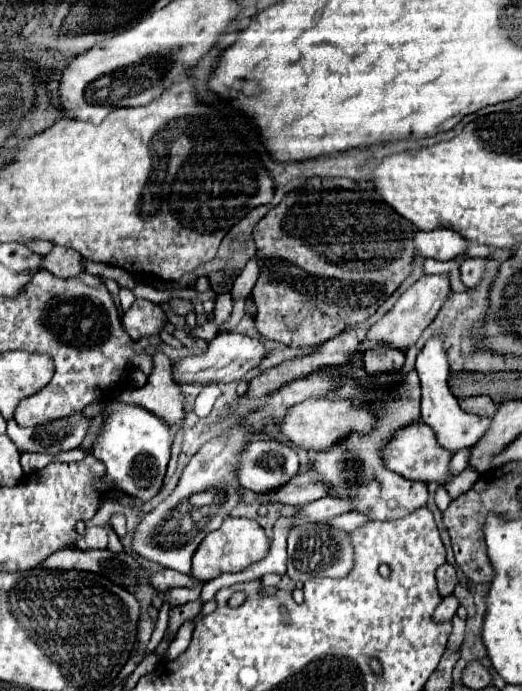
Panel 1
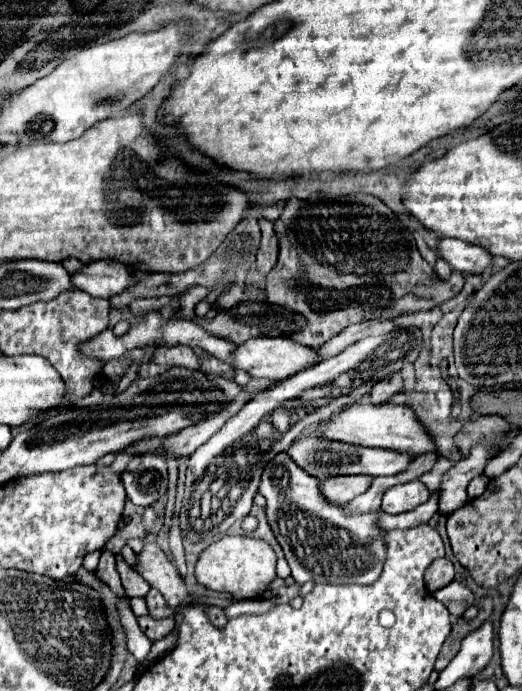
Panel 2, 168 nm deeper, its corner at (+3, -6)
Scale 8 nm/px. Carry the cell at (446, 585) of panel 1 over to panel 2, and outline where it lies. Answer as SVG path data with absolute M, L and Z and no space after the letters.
M438 558L438 560L434 560L434 562L428 566L428 570L426 570L426 574L424 574L424 580L426 580L428 592L432 592L432 594L434 594L436 590L448 586L448 584L454 580L454 566L452 566L452 562L450 562L448 558Z

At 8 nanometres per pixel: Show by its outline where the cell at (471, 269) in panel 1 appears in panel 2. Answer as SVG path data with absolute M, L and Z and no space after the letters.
M290 198L282 216L274 222L274 232L278 236L280 254L276 266L268 272L264 294L270 304L294 310L306 318L306 326L292 334L290 338L308 348L320 348L326 340L336 336L350 324L360 324L364 320L384 320L394 318L404 312L430 310L440 306L448 298L454 298L462 286L466 274L452 272L450 280L434 282L432 268L422 258L420 274L420 252L416 248L414 236L408 226L380 200L374 206L338 200L298 200Z

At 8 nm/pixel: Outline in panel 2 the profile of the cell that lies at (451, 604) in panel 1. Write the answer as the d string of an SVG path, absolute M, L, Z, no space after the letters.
M454 580L454 582L450 582L448 586L444 586L442 590L434 592L434 598L440 600L440 602L448 608L450 614L462 616L464 610L472 604L474 594L470 592L470 588L466 588L464 584L460 584L460 582Z

